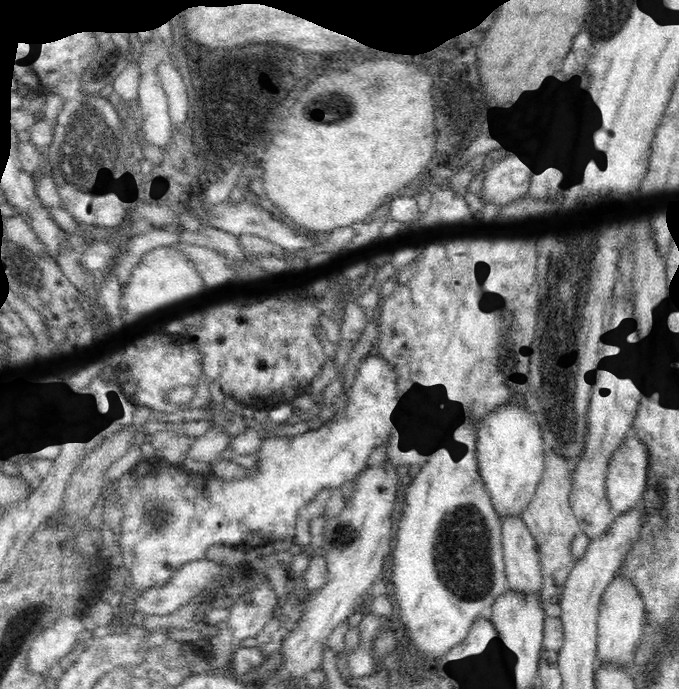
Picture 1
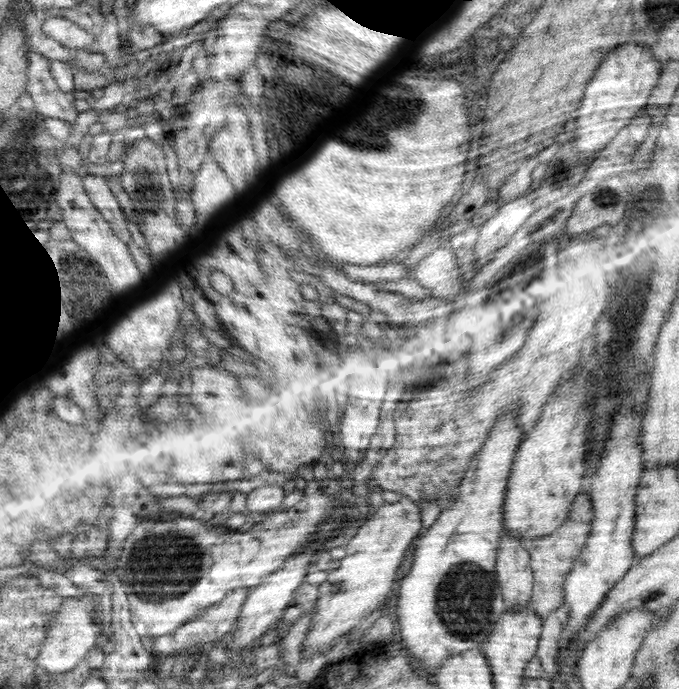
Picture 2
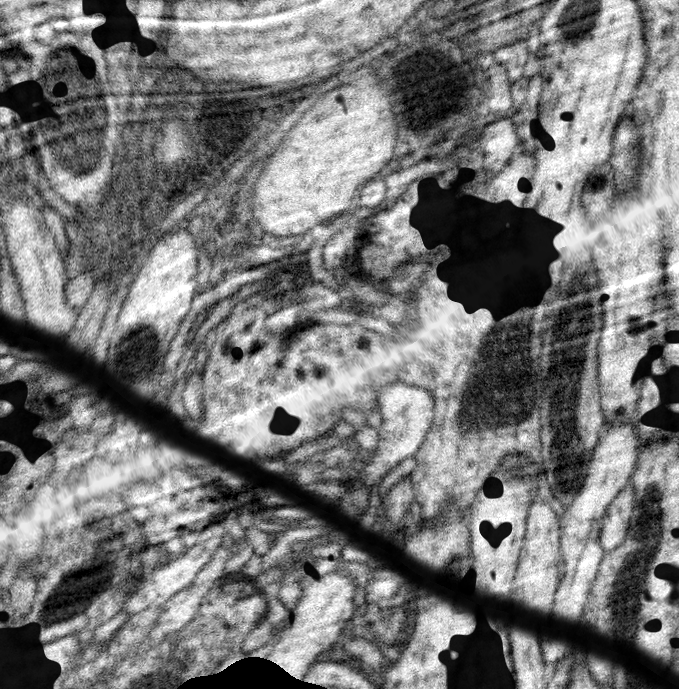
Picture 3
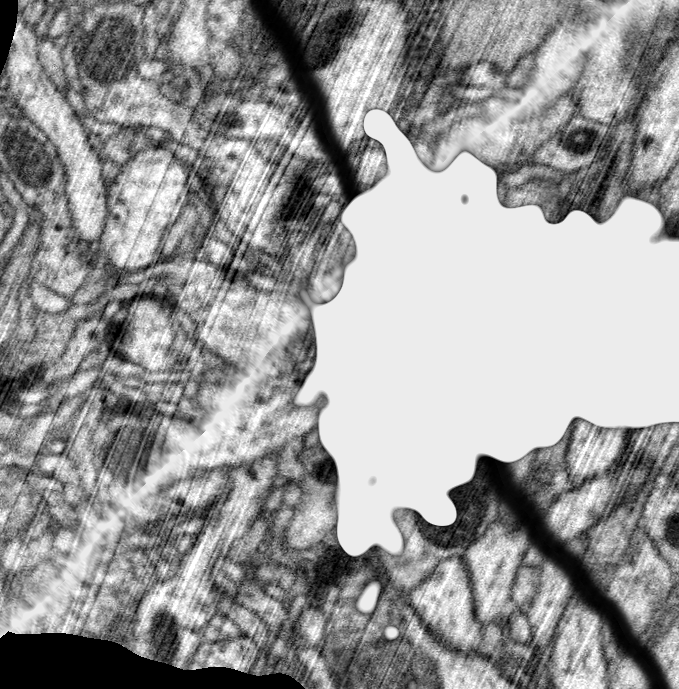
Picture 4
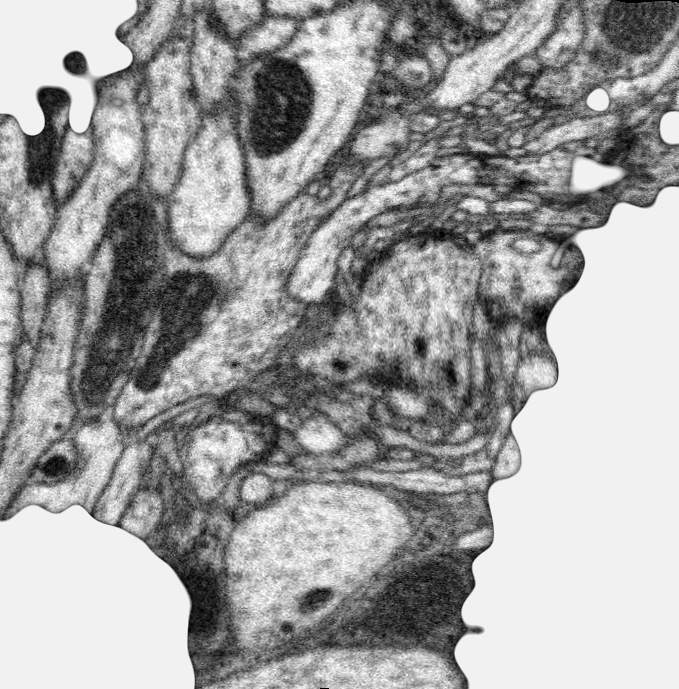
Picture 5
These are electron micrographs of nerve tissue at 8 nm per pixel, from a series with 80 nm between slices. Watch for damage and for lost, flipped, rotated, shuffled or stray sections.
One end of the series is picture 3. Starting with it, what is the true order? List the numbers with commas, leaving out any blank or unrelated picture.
3, 5, 1, 4, 2

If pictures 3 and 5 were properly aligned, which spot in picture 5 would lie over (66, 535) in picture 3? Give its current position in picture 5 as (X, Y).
(677, 174)

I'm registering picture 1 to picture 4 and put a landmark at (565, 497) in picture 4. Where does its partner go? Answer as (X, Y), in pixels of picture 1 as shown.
(615, 514)

